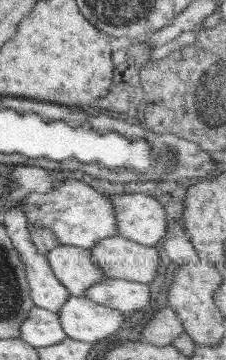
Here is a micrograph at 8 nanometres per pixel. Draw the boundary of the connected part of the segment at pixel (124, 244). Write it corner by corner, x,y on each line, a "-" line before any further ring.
124,236
106,237
90,248
105,278
150,284
158,273
158,251

